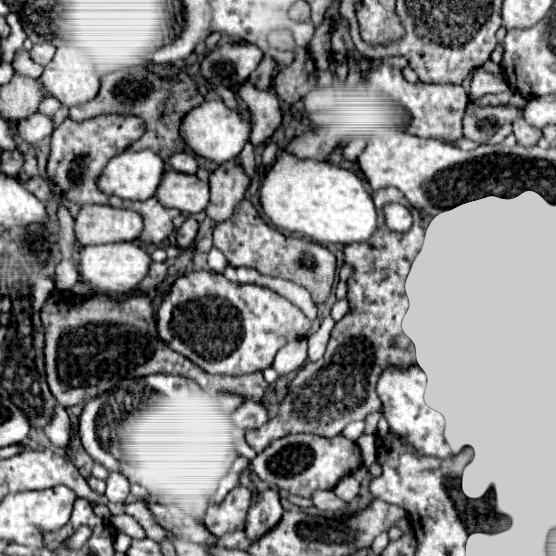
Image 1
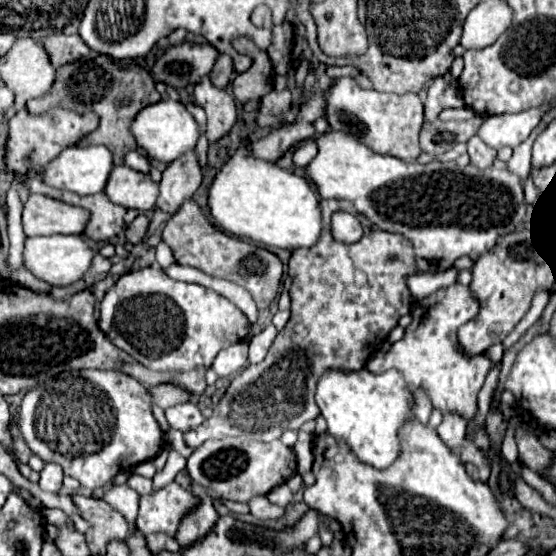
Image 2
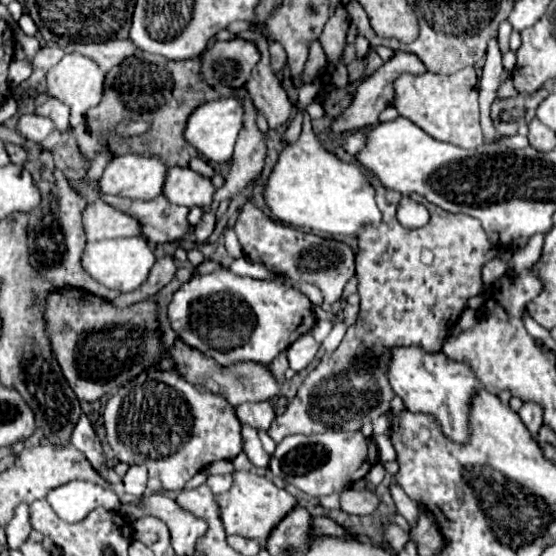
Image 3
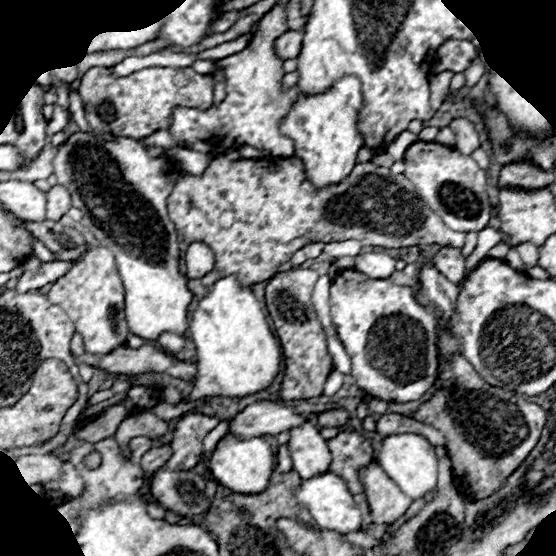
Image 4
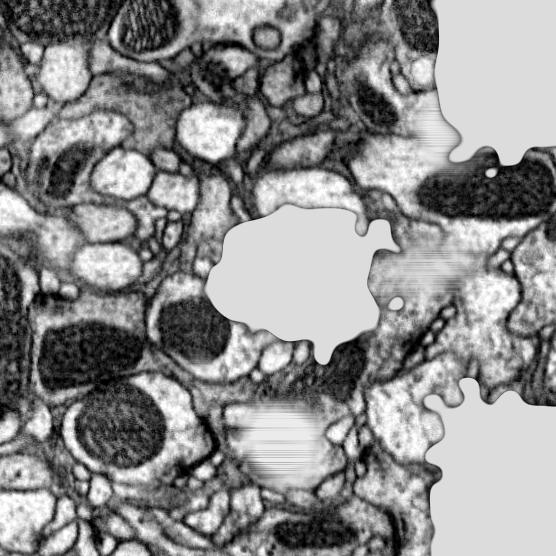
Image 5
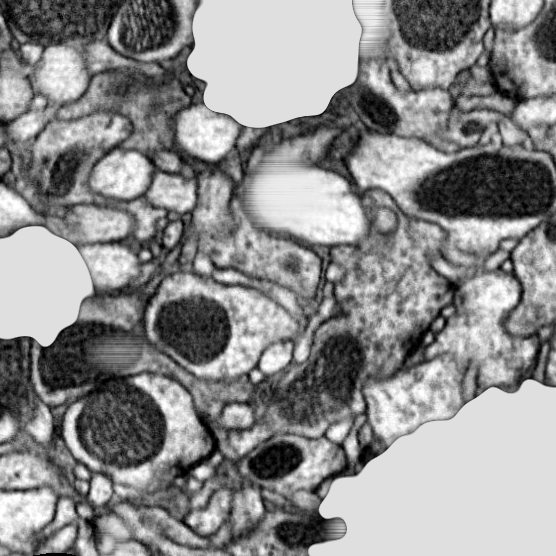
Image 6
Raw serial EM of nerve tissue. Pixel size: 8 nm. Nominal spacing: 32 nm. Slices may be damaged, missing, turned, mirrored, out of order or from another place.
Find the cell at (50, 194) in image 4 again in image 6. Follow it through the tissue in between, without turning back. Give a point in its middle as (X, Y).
(513, 136)

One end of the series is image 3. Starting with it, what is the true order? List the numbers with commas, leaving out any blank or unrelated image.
3, 4, 2, 1, 6, 5

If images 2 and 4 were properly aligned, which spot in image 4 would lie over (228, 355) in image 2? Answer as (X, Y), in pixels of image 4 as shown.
(372, 267)

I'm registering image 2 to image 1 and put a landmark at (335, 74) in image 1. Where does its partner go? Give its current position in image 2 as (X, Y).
(293, 80)

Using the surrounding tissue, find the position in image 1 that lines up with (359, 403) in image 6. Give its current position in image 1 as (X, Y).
(374, 401)

